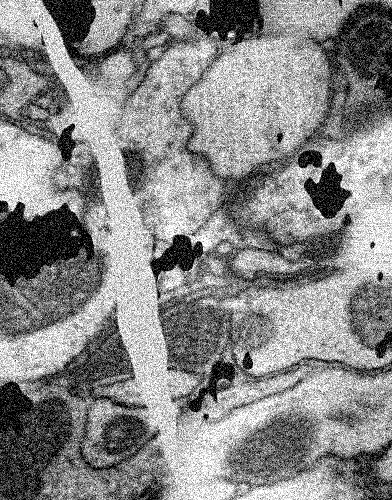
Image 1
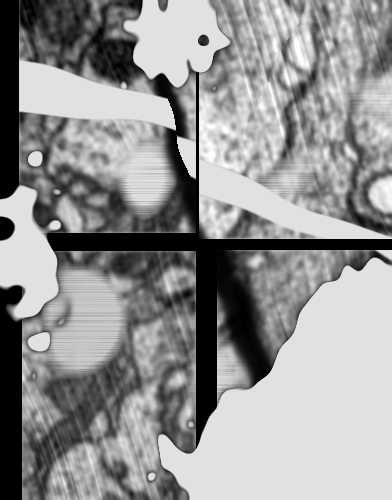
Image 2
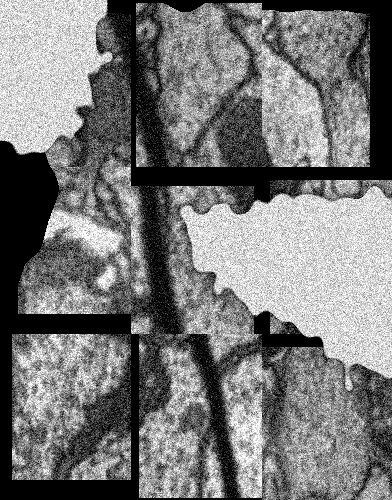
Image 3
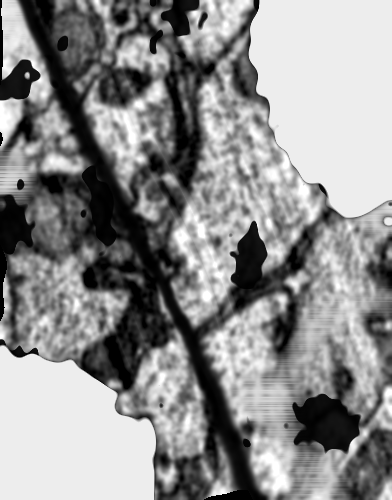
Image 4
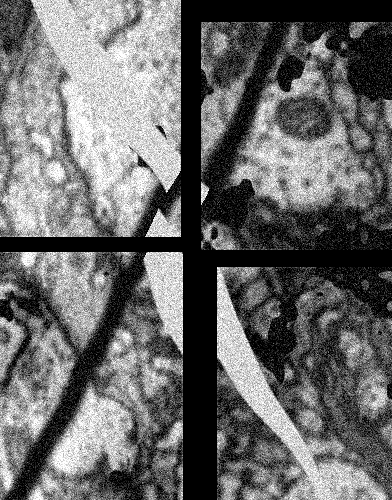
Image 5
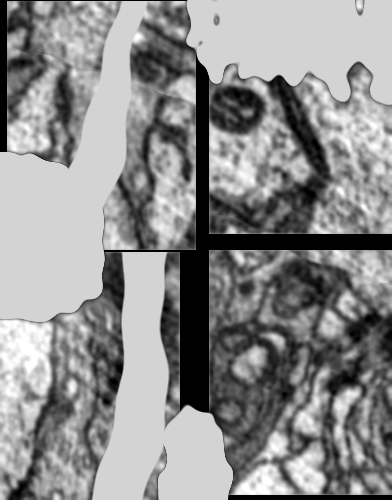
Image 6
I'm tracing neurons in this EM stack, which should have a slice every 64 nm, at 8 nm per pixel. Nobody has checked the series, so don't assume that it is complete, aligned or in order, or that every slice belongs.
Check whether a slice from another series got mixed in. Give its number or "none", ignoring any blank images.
1

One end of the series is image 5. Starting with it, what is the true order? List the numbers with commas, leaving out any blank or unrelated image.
5, 6, 2, 4, 3

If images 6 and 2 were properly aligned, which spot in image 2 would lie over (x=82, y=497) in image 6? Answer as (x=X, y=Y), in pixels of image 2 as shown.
(x=340, y=188)

